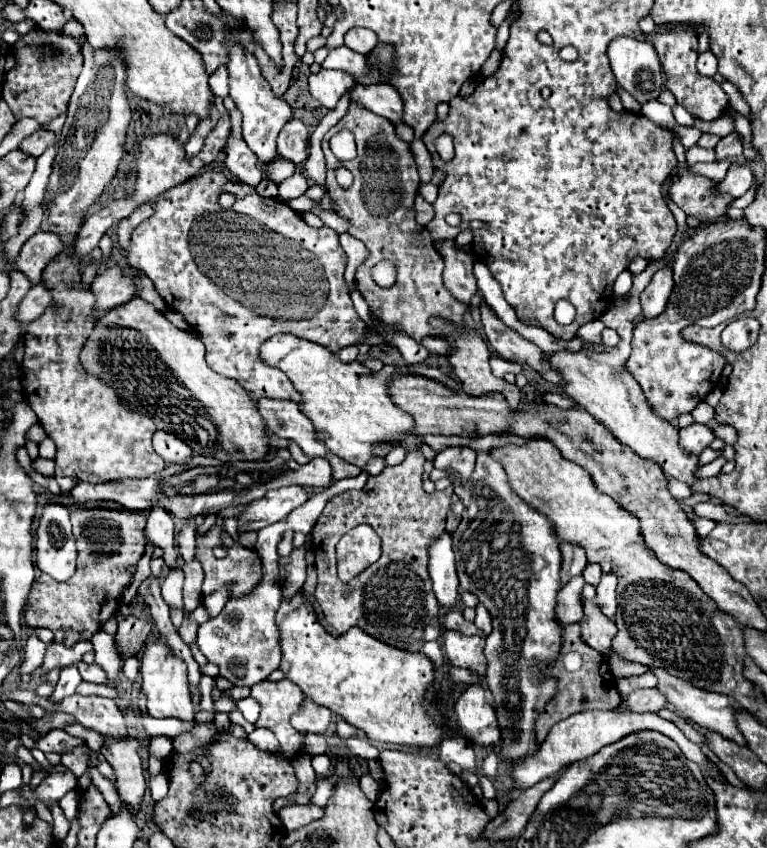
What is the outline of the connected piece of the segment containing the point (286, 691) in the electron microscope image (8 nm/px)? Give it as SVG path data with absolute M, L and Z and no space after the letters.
M282 679L276 683L260 681L252 687L250 695L260 703L256 727L270 729L280 741L280 753L274 753L278 761L294 761L298 737L304 737L304 733L296 731L290 725L290 719L302 709L304 693L290 679Z

